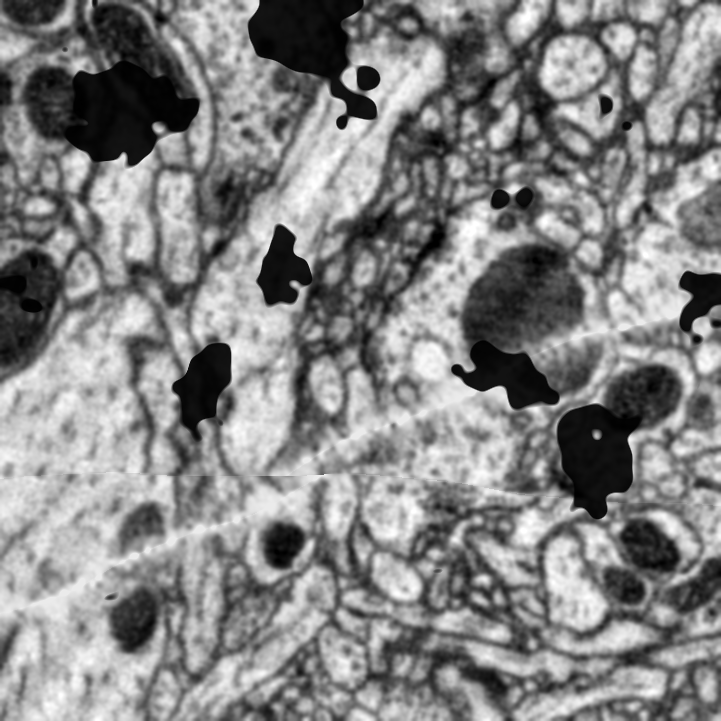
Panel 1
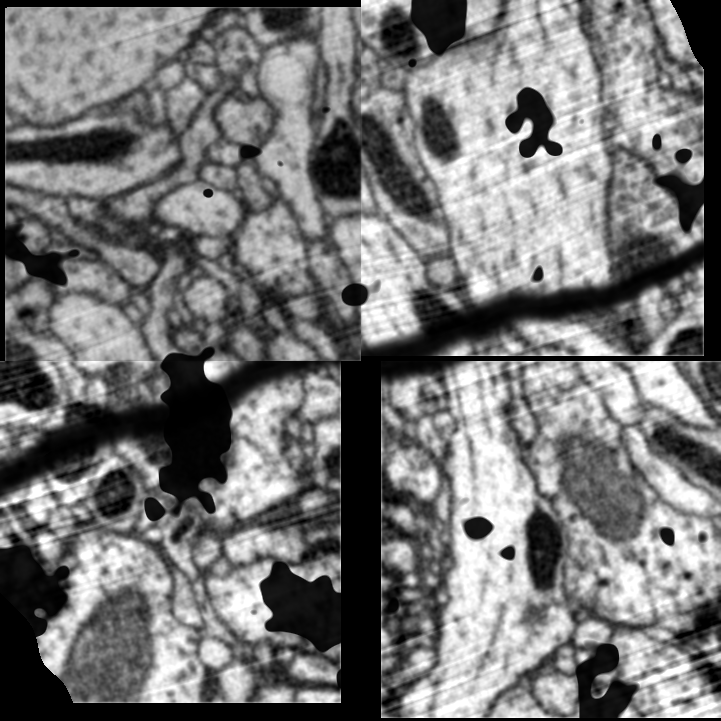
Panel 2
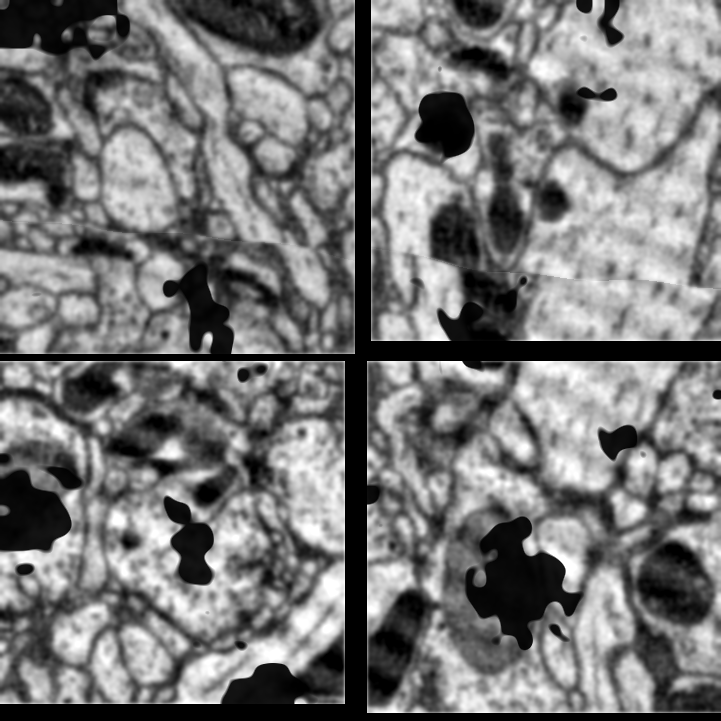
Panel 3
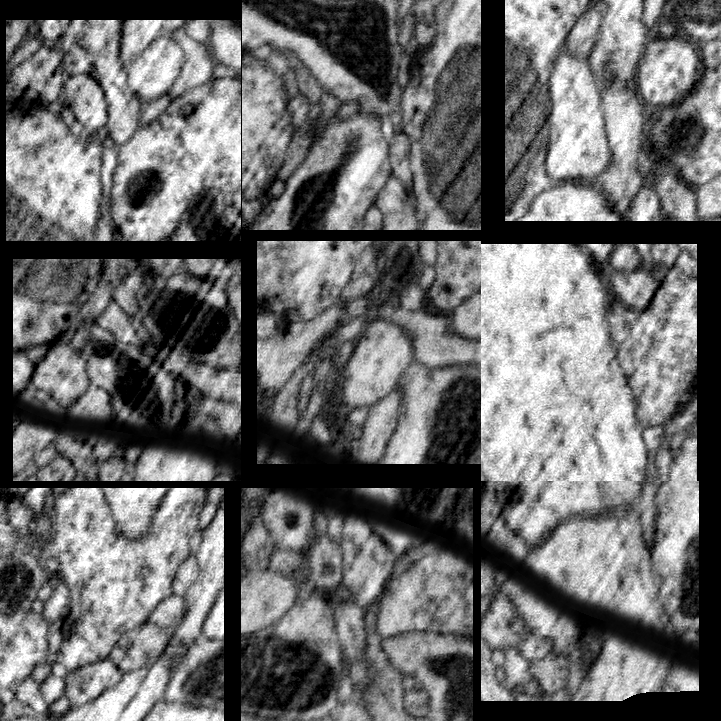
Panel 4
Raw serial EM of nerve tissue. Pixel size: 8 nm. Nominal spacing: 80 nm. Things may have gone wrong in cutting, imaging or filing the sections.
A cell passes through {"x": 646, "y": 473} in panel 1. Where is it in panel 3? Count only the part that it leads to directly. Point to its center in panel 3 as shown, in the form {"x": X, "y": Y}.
{"x": 75, "y": 309}

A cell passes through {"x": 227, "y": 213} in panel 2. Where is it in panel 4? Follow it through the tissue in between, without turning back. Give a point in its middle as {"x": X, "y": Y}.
{"x": 254, "y": 602}

